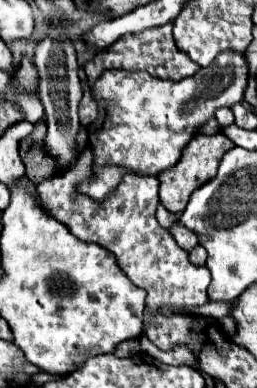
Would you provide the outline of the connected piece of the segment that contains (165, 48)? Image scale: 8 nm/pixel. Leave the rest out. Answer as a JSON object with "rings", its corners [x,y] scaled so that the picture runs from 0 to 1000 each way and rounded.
{"rings":[[[642,62],[634,72],[603,72],[603,77],[564,77],[541,88],[486,88],[424,129],[393,129],[354,160],[339,160],[323,170],[346,216],[362,216],[362,206],[385,196],[385,186],[416,180],[416,175],[463,175],[463,180],[510,180],[510,186],[564,180],[588,196],[650,201],[650,206],[704,206],[704,201],[751,196],[774,180],[774,170],[759,160],[743,160],[728,149],[728,139],[696,134],[696,124],[681,119],[665,72],[673,72],[673,62]]]}

